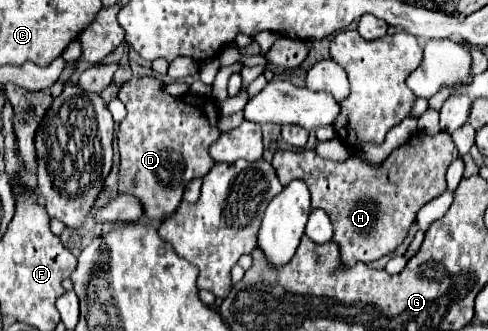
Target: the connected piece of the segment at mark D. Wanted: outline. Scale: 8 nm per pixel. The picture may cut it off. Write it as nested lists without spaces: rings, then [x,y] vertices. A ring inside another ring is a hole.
[[[138,76],[138,78],[124,82],[120,86],[118,100],[122,100],[128,110],[126,118],[120,122],[120,128],[118,128],[118,146],[120,146],[118,190],[140,198],[144,206],[144,214],[148,218],[166,218],[180,204],[184,186],[192,178],[202,178],[214,166],[214,160],[208,148],[222,134],[218,128],[218,120],[220,120],[218,104],[212,98],[196,96],[196,94],[170,96],[164,90],[164,82],[154,76]]]

